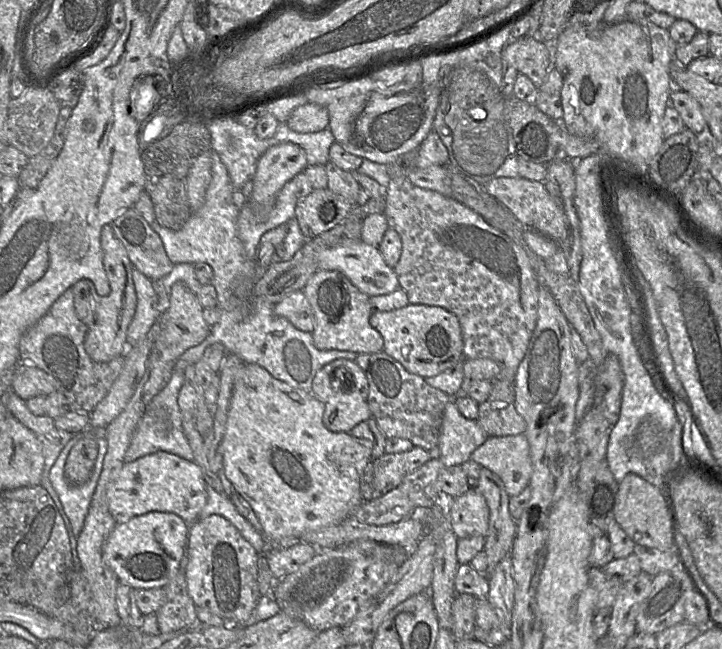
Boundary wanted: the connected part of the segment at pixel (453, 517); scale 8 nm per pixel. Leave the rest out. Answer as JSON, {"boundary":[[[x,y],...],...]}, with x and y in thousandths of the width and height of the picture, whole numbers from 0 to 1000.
{"boundary":[[[658,752],[615,775],[623,812],[634,831],[658,824],[673,826],[677,783],[670,764]]]}

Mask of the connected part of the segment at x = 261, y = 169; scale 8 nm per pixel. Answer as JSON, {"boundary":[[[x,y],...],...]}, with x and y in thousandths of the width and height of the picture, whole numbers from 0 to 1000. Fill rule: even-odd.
{"boundary":[[[395,219],[370,230],[357,245],[350,293],[343,316],[356,341],[367,342],[385,296],[427,256],[425,239],[416,225]]]}

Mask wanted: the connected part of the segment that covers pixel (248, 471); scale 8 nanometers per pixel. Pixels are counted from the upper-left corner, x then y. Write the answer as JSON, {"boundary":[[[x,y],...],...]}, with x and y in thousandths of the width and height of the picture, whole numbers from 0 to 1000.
{"boundary":[[[335,561],[323,592],[309,673],[309,727],[356,794],[366,829],[375,840],[399,843],[424,818],[467,809],[485,797],[503,773],[500,737],[517,710],[515,683],[482,666],[454,663],[447,653],[447,619],[431,604],[381,584],[356,561]]]}

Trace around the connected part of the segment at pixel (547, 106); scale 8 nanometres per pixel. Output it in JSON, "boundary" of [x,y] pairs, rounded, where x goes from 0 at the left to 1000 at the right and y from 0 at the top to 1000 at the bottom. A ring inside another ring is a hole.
{"boundary":[[[762,105],[752,129],[745,137],[740,162],[769,188],[778,188],[777,136],[780,114],[770,105]]]}

